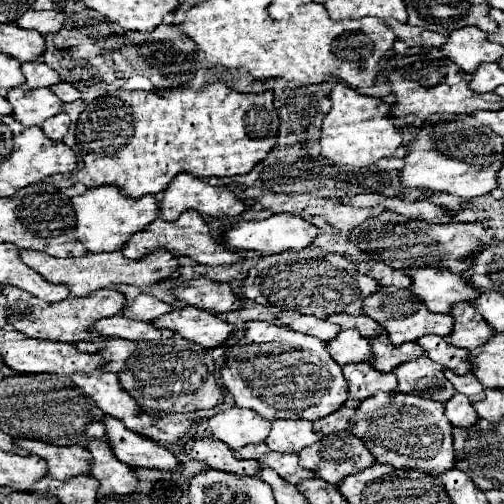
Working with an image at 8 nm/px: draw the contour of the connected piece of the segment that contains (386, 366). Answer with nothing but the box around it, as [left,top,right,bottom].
[369,332,423,372]

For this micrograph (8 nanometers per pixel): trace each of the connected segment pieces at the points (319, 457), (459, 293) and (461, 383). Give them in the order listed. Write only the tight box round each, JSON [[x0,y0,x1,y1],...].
[[299,432,375,484],[403,266,475,314],[445,370,483,400]]

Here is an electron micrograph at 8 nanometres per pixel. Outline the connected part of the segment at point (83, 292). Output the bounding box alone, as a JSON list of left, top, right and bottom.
[19,250,179,296]

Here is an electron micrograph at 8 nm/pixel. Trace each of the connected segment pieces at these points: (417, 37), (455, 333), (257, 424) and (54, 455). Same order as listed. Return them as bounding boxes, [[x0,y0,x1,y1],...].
[[385,20,445,46],[447,302,495,350],[207,408,271,450],[13,438,91,480]]

